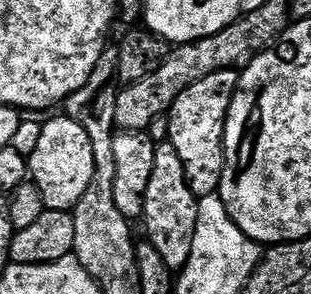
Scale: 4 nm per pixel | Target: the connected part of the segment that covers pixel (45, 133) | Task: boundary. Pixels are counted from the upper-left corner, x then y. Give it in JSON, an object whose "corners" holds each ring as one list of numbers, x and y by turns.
{"corners":[[58,116,54,122,42,124,33,142,33,151,27,154,28,181,41,198,41,205,46,211,72,211,86,190,90,189,89,162,85,159,85,146,80,137,82,135,74,123]]}

